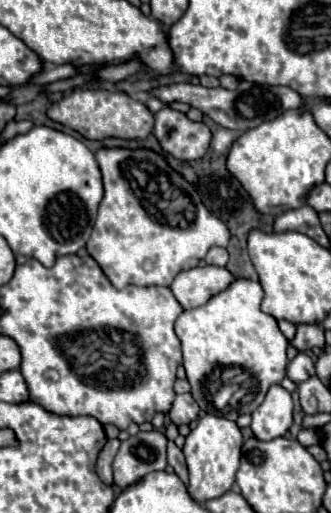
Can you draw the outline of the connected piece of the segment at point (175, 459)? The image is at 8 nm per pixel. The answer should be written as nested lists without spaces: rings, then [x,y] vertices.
[[[170,440],[168,442],[168,464],[174,468],[174,472],[184,480],[184,484],[188,484],[188,474],[186,474],[186,462],[184,462],[184,454],[182,450]]]

